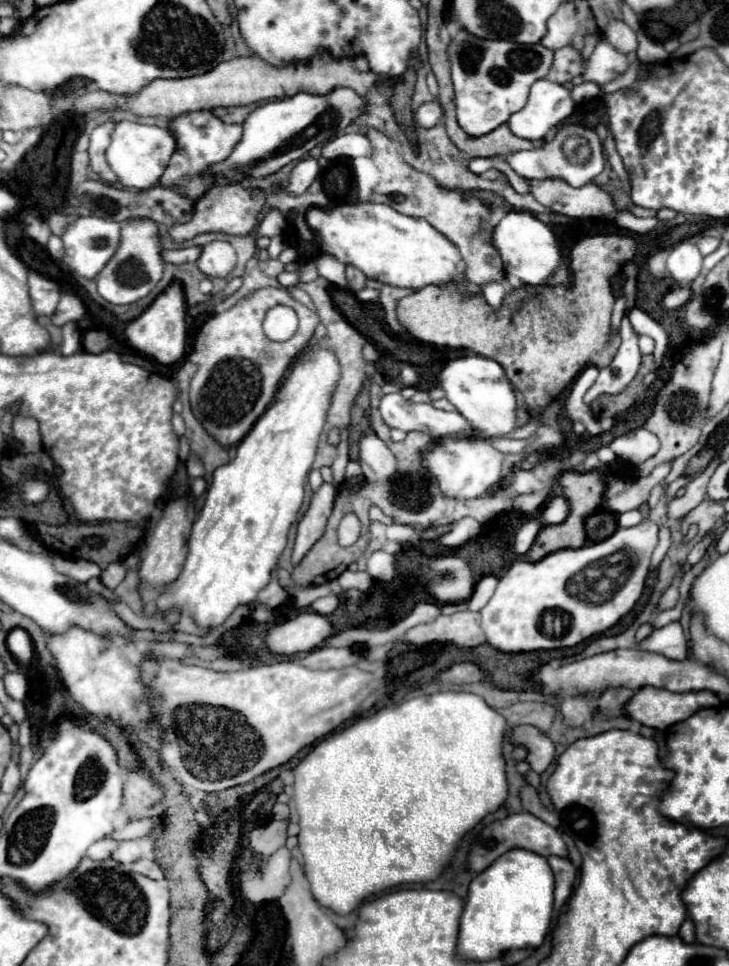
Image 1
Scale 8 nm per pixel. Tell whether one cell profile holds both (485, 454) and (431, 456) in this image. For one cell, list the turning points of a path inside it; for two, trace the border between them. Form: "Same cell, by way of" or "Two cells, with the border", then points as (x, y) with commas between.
Same cell, by way of (451, 457)

